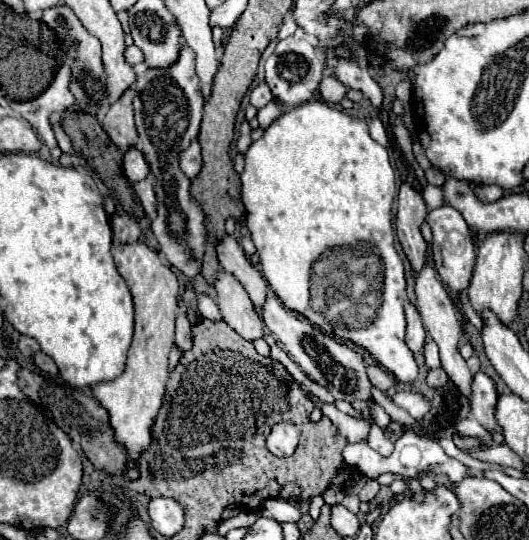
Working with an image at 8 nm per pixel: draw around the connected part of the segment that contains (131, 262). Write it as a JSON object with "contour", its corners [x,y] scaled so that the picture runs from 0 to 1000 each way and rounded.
{"contour":[[[210,450],[210,469],[221,487],[225,506],[236,513],[244,539],[251,546],[255,565],[255,620],[244,643],[240,680],[229,698],[187,709],[176,720],[180,739],[195,746],[206,761],[210,791],[221,802],[221,813],[240,828],[244,861],[240,887],[259,887],[263,876],[255,869],[255,854],[285,820],[285,783],[304,754],[304,739],[312,728],[312,709],[319,698],[316,665],[327,643],[327,617],[331,617],[331,576],[338,561],[338,524],[331,506],[308,487],[304,472],[278,457],[274,450]]]}

